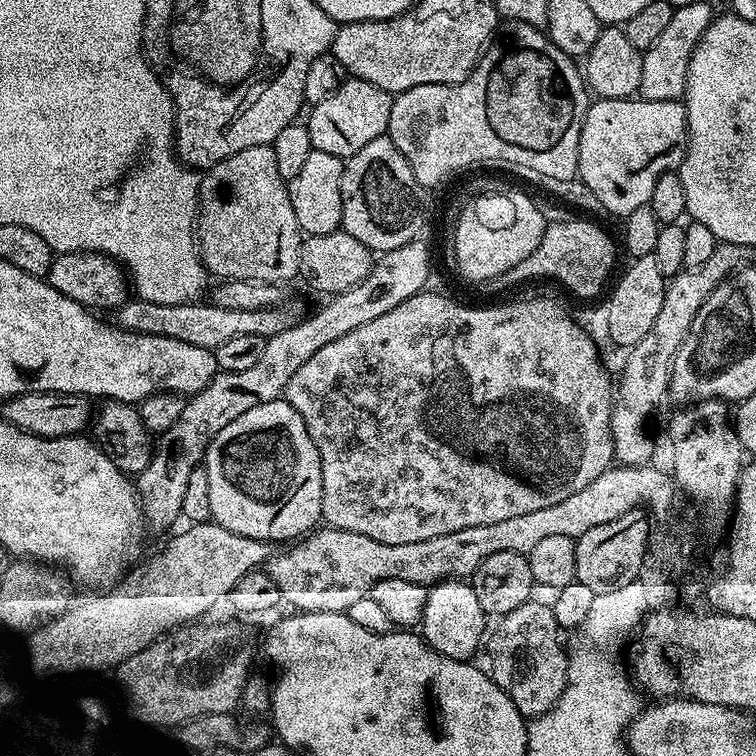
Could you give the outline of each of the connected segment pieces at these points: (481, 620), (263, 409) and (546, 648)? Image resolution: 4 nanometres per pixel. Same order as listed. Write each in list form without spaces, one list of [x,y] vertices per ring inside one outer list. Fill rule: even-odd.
[[[444,580],[441,584],[433,584],[428,588],[424,618],[420,621],[418,628],[424,641],[434,650],[438,650],[438,654],[446,654],[446,658],[454,658],[455,660],[471,661],[472,655],[479,650],[480,643],[483,640],[485,643],[484,627],[488,623],[490,623],[489,617],[478,603],[478,594],[474,594],[471,583],[462,580]]]
[[[283,398],[274,402],[262,402],[262,406],[254,406],[250,410],[246,410],[246,414],[238,414],[238,418],[234,418],[234,422],[230,422],[230,426],[226,426],[226,430],[218,430],[218,434],[204,452],[202,466],[206,470],[206,478],[210,478],[212,520],[222,525],[226,530],[234,530],[234,534],[242,534],[246,538],[258,538],[269,542],[277,542],[276,540],[292,542],[311,533],[321,523],[322,462],[318,458],[318,446],[314,446],[314,438],[310,436],[310,430],[302,418],[302,414],[298,414],[298,410],[294,410],[294,406],[290,406],[288,401]]]
[[[539,599],[528,600],[518,610],[510,610],[510,614],[499,617],[496,633],[491,633],[490,644],[492,640],[492,668],[490,675],[492,681],[502,689],[518,706],[518,710],[526,718],[535,718],[546,714],[562,698],[562,690],[566,690],[568,681],[568,652],[564,644],[560,641],[562,630],[554,618],[554,610],[551,603],[539,604]]]

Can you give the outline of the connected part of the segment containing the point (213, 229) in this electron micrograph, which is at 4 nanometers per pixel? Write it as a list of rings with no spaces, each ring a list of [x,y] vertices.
[[[271,144],[250,146],[250,150],[238,150],[238,154],[230,154],[230,158],[222,158],[222,162],[218,162],[200,176],[200,207],[196,213],[194,235],[198,241],[200,258],[213,277],[225,280],[261,280],[267,284],[280,284],[285,282],[284,280],[293,279],[295,281],[297,279],[300,271],[302,233],[298,226],[298,218],[294,214],[294,206],[290,202],[288,181],[282,178],[282,174],[278,174],[278,162],[274,159],[274,150]]]

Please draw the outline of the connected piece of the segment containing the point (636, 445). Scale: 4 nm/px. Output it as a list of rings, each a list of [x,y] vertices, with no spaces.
[[[717,243],[714,254],[710,254],[710,259],[702,262],[702,266],[683,267],[679,274],[667,281],[662,310],[650,334],[646,334],[642,342],[633,344],[627,353],[628,361],[624,364],[620,384],[618,380],[618,395],[612,405],[614,456],[623,467],[643,468],[653,463],[656,440],[652,437],[652,415],[668,396],[674,356],[678,354],[698,310],[702,310],[702,302],[706,302],[712,291],[747,261],[744,260],[747,256],[750,256],[749,249],[741,244]]]

